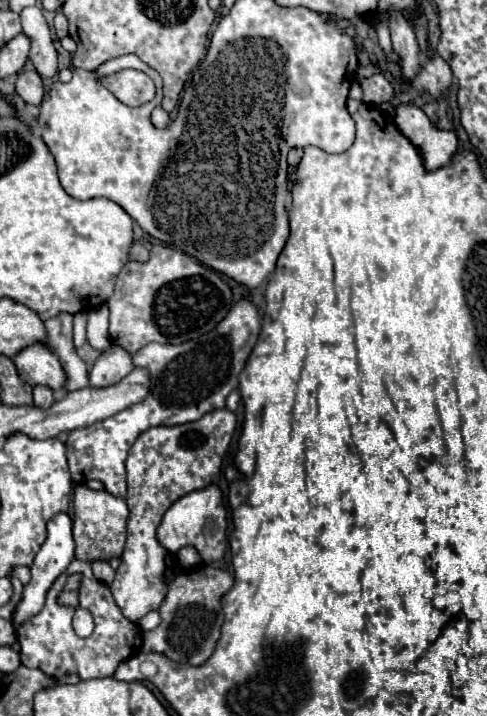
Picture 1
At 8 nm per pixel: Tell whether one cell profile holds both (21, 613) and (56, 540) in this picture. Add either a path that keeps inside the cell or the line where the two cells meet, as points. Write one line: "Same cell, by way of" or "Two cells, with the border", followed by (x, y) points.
Same cell, by way of (59, 566), (66, 542)

